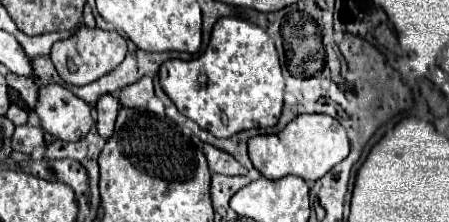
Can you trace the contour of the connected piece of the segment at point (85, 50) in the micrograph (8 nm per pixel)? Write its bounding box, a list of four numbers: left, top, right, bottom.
[51,25,127,85]

